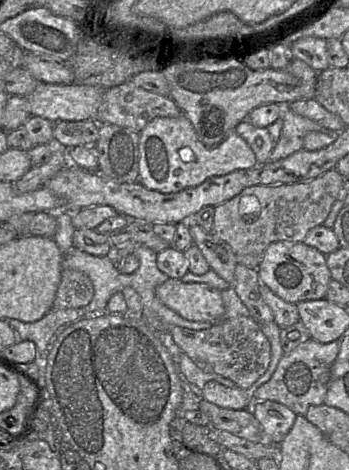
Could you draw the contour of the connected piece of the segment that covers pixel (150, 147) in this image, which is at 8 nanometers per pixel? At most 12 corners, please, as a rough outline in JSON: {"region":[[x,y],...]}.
{"region":[[191,121],[140,132],[139,181],[164,194],[257,165],[231,131],[215,149]]}

